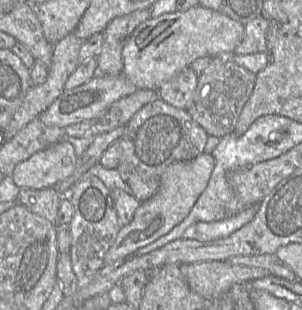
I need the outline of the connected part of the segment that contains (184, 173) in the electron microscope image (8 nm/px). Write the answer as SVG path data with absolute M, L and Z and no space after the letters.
M205 152L189 161L171 163L162 173L160 185L155 195L142 202L135 211L131 222L120 228L114 243L104 256L105 265L134 255L138 249L156 241L182 222L207 187L214 167L213 156Z

